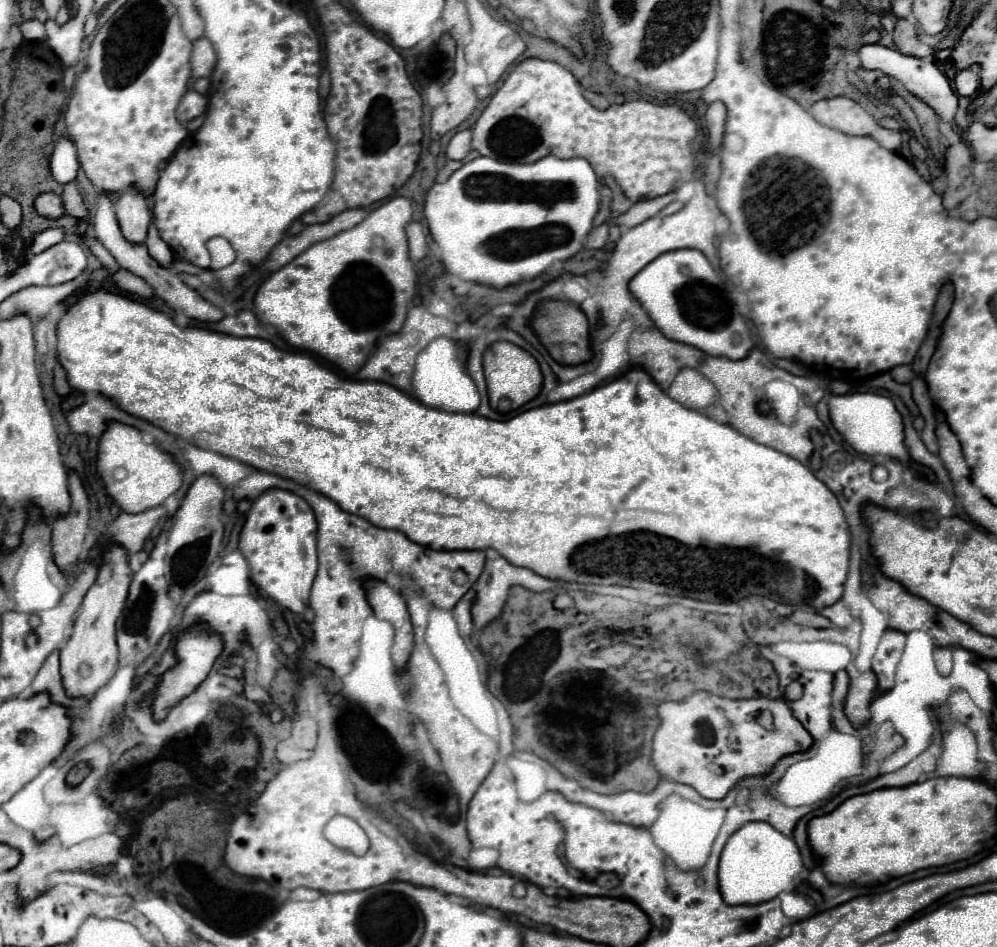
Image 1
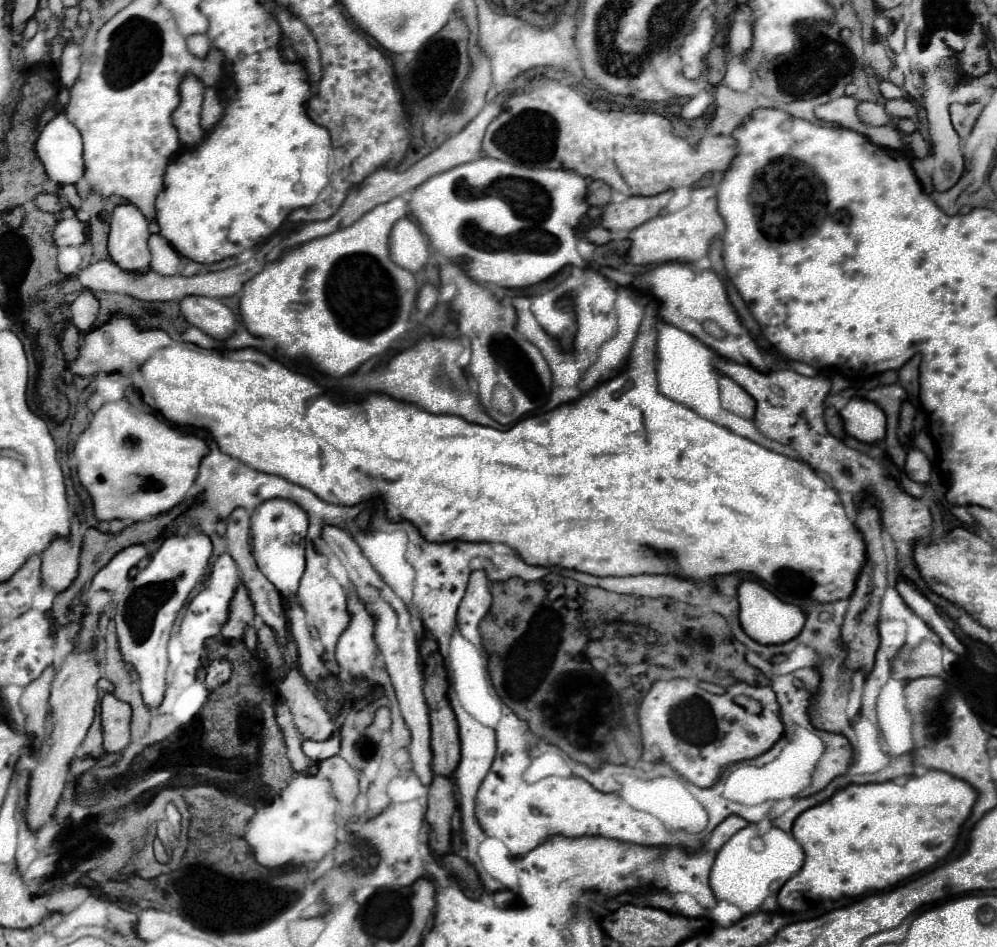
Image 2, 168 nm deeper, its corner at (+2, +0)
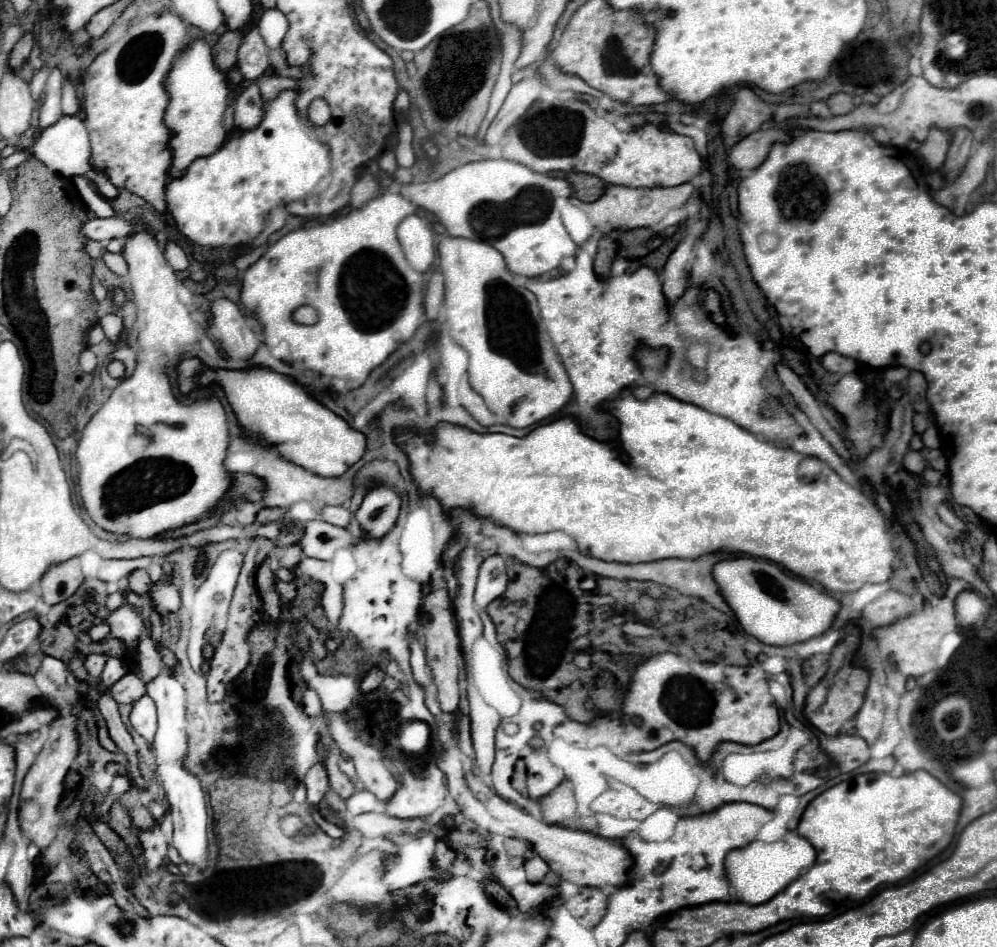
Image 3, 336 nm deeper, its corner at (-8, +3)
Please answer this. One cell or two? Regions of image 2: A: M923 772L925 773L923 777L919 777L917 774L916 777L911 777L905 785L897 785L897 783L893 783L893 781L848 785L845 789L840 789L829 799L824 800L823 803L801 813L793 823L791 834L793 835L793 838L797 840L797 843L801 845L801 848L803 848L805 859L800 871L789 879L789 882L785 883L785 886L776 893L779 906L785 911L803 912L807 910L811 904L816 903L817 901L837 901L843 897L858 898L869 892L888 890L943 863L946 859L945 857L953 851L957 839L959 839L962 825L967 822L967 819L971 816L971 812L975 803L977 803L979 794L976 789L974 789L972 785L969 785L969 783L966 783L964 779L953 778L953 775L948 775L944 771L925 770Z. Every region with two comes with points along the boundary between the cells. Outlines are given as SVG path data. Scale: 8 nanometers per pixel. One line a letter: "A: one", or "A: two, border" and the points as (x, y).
A: one

